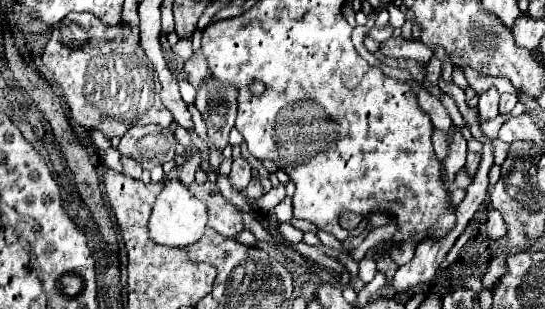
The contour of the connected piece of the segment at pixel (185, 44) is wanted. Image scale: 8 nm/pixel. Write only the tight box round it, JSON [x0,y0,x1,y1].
[173,38,193,62]

